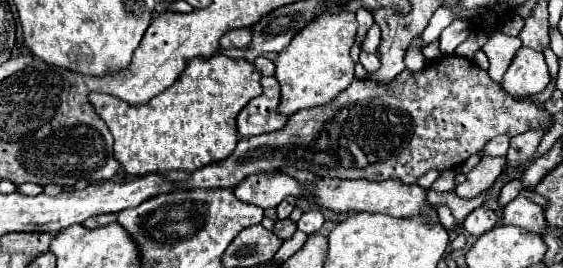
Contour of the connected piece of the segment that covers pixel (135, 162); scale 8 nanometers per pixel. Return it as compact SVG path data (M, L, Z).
M214 53L208 59L190 59L176 83L144 105L126 105L126 101L114 95L96 91L88 93L88 101L114 135L114 157L126 173L192 173L232 155L238 141L236 115L250 99L262 93L260 77L262 75L256 71L254 63Z

